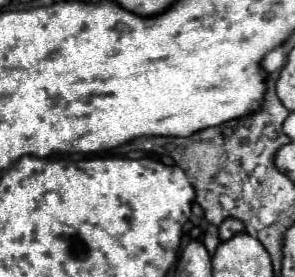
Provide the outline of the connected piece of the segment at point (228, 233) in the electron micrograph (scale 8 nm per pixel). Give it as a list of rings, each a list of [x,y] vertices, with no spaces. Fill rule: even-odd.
[[[227,217],[227,219],[219,225],[219,239],[221,239],[221,241],[227,241],[227,239],[231,239],[233,235],[243,233],[243,231],[245,231],[245,225],[243,225],[239,219]]]

